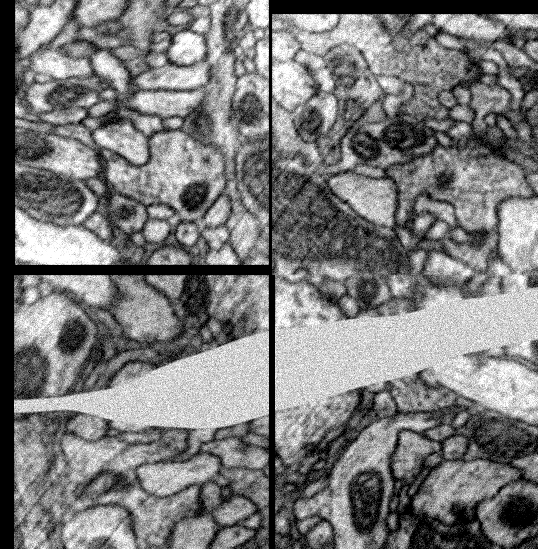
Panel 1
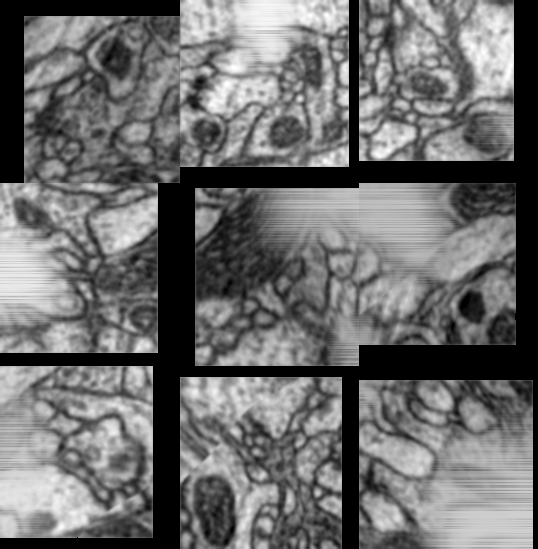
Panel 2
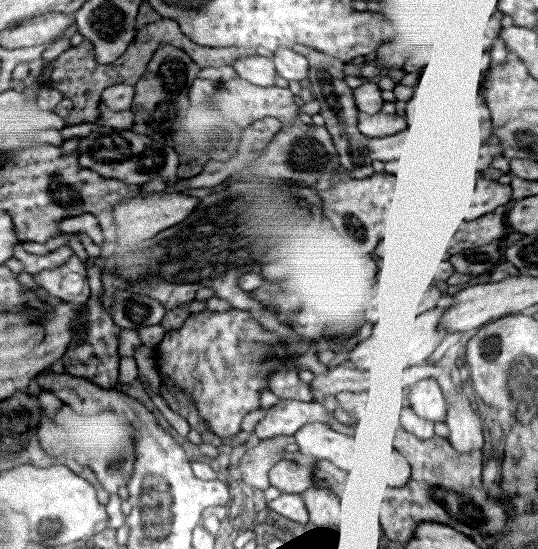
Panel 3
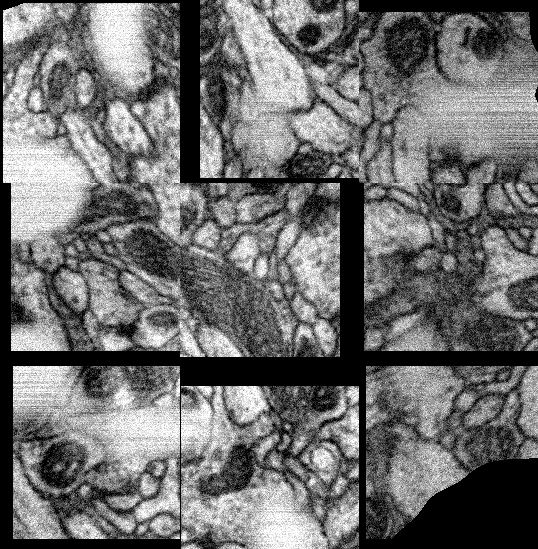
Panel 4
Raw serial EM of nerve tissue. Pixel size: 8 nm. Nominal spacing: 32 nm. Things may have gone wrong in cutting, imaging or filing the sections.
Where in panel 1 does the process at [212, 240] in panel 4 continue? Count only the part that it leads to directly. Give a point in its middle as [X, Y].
[217, 214]

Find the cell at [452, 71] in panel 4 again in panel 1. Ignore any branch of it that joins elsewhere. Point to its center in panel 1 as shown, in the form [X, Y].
[101, 538]

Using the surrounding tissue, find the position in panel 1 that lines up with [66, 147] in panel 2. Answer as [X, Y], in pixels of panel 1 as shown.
[450, 95]

